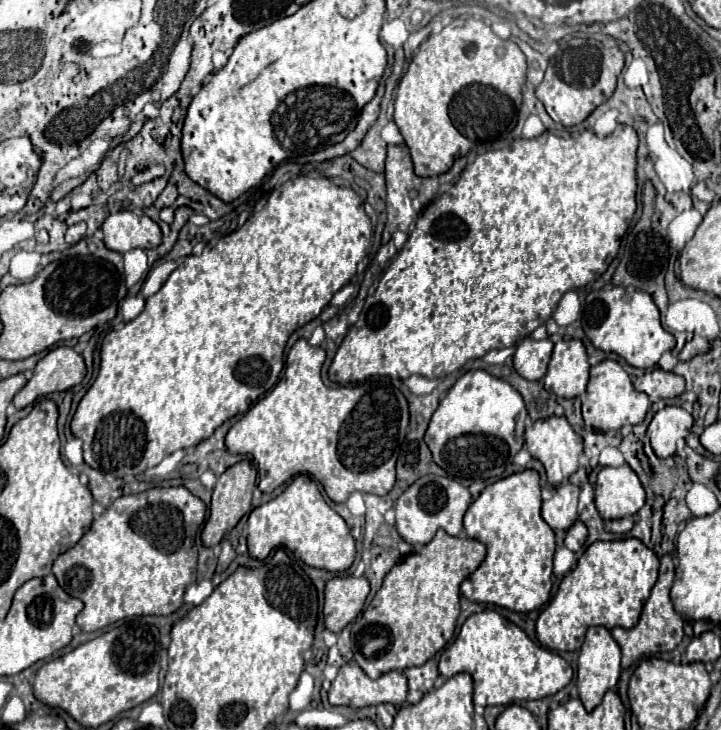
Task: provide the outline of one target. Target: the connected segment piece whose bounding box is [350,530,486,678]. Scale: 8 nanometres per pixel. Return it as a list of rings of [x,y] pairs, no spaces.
[[[444,530],[436,532],[436,536],[424,544],[420,550],[408,554],[392,570],[384,576],[384,582],[368,608],[356,618],[352,626],[352,652],[356,664],[370,676],[378,678],[390,670],[406,670],[410,666],[424,664],[430,656],[445,648],[454,636],[456,620],[460,614],[460,584],[466,576],[470,576],[480,562],[484,560],[486,546],[478,540],[466,536],[450,536]]]

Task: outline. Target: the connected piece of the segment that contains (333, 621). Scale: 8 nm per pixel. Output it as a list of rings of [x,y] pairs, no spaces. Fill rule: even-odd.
[[[336,576],[328,580],[324,590],[324,626],[338,634],[360,614],[368,592],[370,586],[364,576]]]

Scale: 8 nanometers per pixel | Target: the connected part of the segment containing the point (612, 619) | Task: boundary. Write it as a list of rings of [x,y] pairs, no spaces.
[[[636,538],[590,544],[578,558],[576,568],[560,582],[556,596],[540,612],[536,622],[538,642],[550,650],[574,652],[582,646],[590,626],[632,628],[658,578],[658,568],[658,556]]]

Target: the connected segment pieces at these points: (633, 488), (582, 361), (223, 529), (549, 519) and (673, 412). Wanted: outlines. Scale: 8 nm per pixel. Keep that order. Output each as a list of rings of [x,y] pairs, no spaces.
[[[606,466],[596,478],[596,508],[604,520],[618,520],[636,514],[646,500],[644,486],[636,472],[622,466]]]
[[[562,338],[554,344],[554,352],[544,376],[544,388],[562,398],[576,398],[586,392],[588,354],[578,338]]]
[[[242,460],[234,466],[230,466],[216,482],[214,490],[212,490],[212,504],[210,504],[210,518],[202,530],[202,544],[212,548],[216,544],[220,544],[220,540],[224,538],[226,532],[230,532],[244,514],[250,512],[250,500],[252,500],[252,492],[256,488],[256,468],[250,460]]]
[[[566,480],[554,490],[550,500],[542,502],[542,518],[552,530],[568,530],[578,520],[578,494],[580,488]]]
[[[666,406],[658,410],[648,426],[648,438],[658,458],[668,458],[676,452],[678,440],[686,438],[694,418],[680,406]]]

